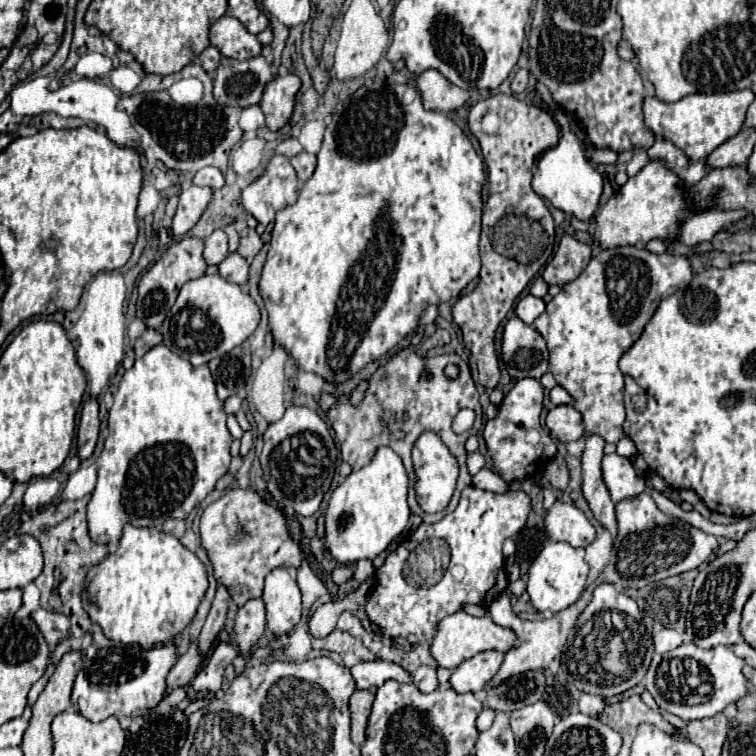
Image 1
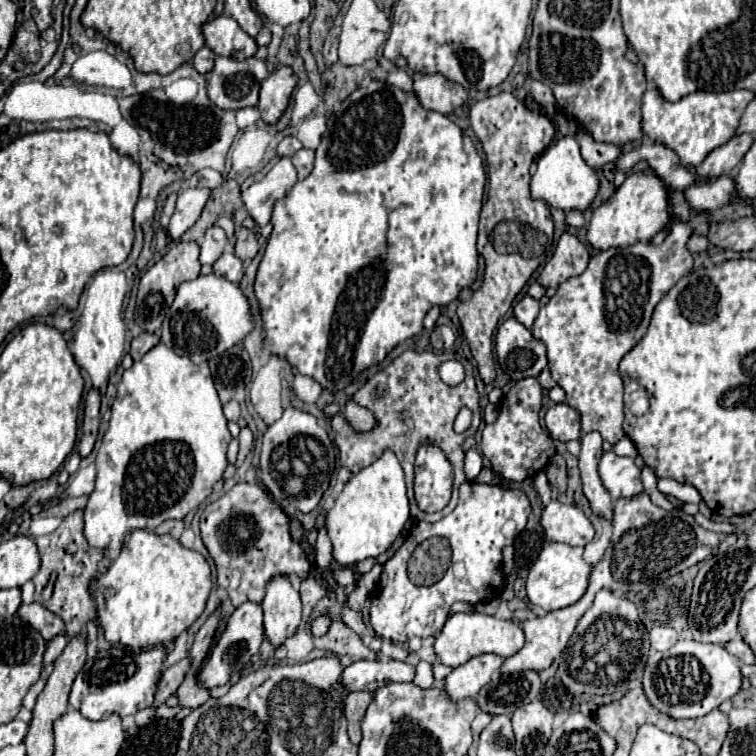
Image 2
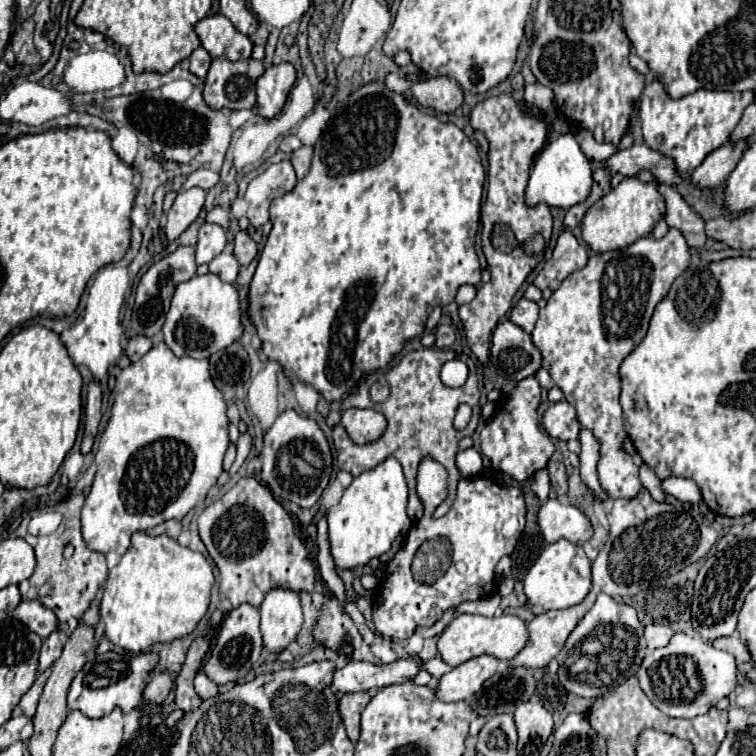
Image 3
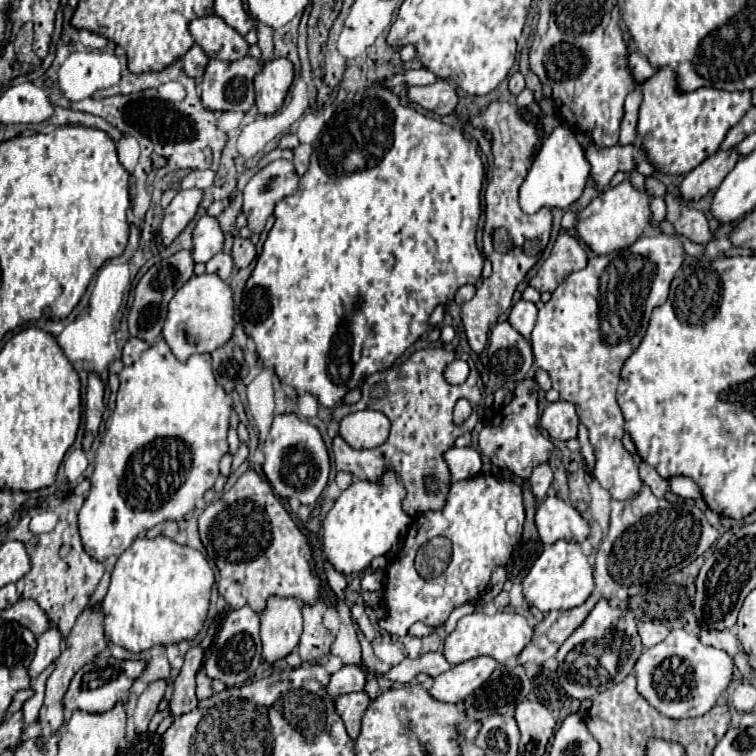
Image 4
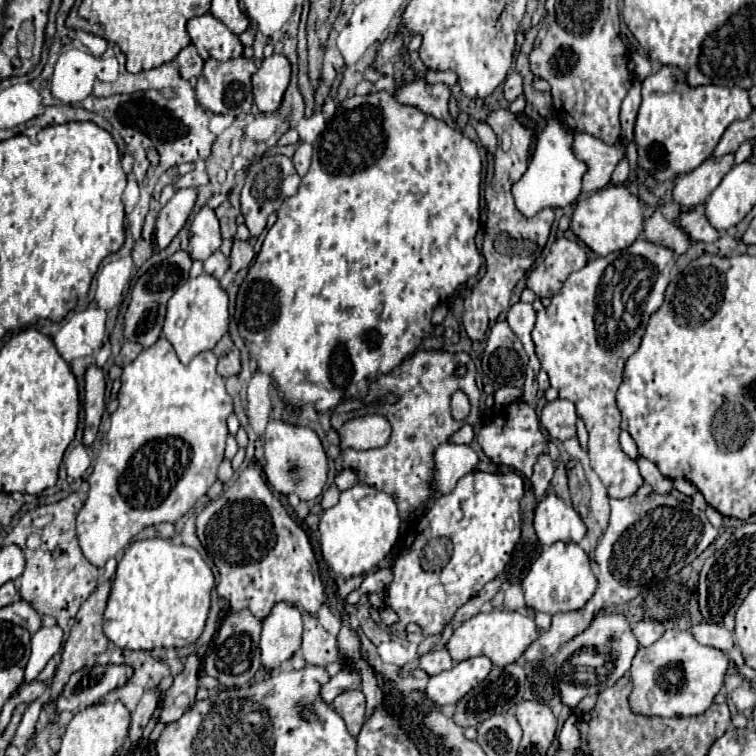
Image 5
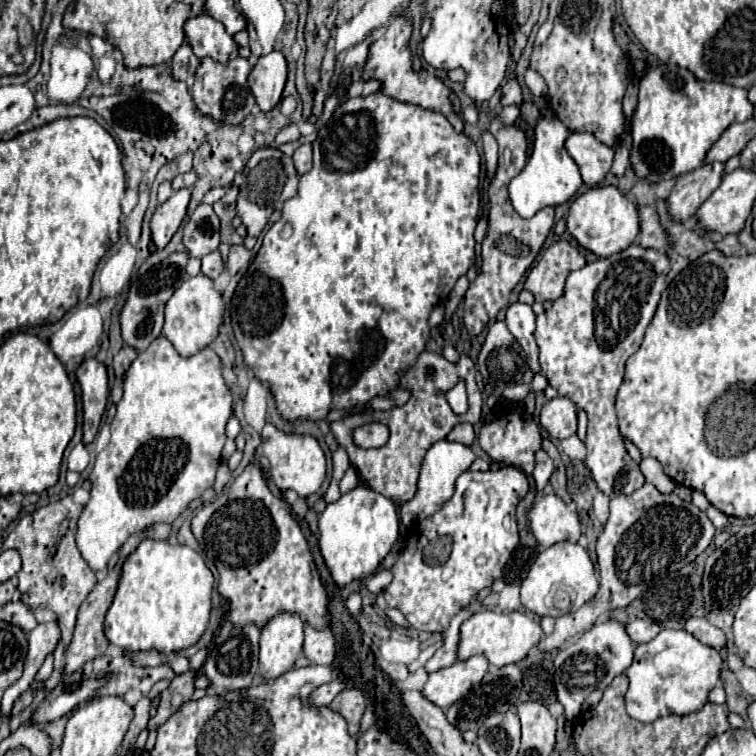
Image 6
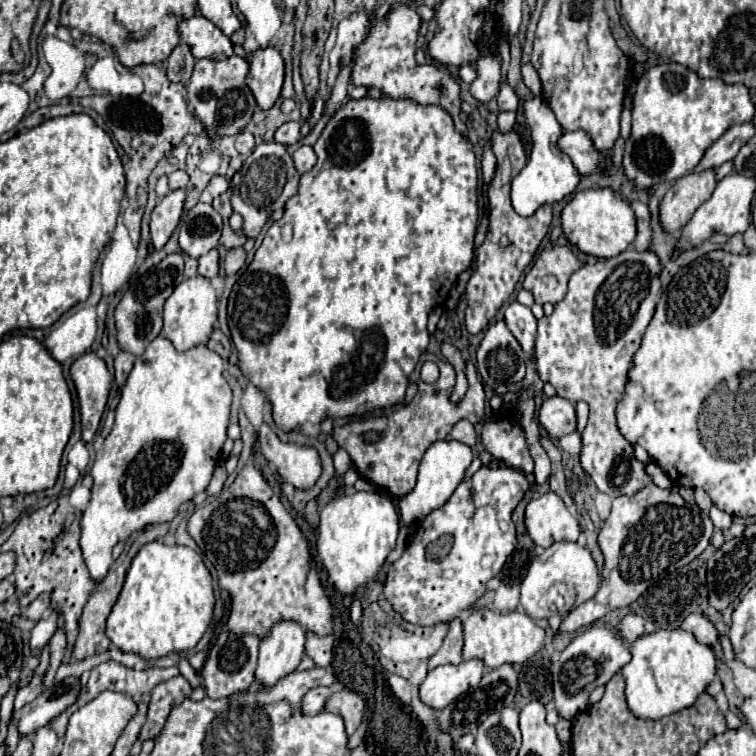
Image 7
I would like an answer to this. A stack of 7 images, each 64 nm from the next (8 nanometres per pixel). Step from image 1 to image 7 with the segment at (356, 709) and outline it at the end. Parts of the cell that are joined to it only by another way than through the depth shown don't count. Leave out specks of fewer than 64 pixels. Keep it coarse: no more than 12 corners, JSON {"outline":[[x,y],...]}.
{"outline":[[332,692],[324,710],[342,716],[352,736],[364,718],[356,692]]}

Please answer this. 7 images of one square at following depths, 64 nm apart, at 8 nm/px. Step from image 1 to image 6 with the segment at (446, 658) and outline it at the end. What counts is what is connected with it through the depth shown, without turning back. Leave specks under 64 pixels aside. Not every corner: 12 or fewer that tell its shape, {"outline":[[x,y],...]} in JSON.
{"outline":[[480,610],[462,622],[458,660],[520,662],[542,638],[524,612]]}

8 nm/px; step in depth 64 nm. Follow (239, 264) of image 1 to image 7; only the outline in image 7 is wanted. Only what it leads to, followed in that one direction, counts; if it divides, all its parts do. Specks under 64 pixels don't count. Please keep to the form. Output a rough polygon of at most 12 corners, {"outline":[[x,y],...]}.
{"outline":[[218,250],[198,258],[198,274],[218,276]]}

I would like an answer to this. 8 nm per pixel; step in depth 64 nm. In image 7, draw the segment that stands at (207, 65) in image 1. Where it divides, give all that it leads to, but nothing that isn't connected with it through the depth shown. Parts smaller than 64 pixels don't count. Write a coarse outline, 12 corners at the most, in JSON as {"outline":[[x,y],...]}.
{"outline":[[180,42],[166,60],[170,82],[186,84],[196,60]]}

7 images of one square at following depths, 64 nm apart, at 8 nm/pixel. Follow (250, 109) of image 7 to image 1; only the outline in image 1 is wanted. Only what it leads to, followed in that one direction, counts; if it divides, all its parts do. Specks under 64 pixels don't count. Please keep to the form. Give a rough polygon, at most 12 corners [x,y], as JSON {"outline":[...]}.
{"outline":[[222,56],[212,94],[222,106],[260,102],[274,76],[262,56]]}

